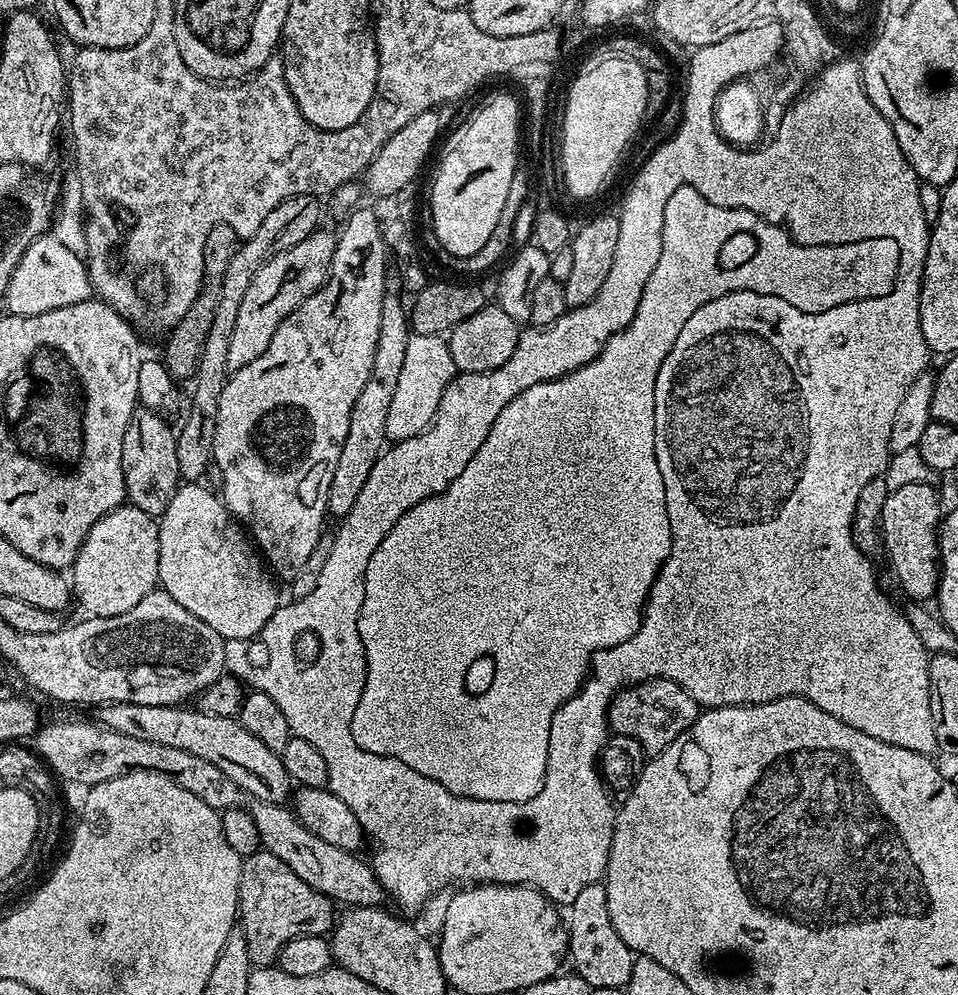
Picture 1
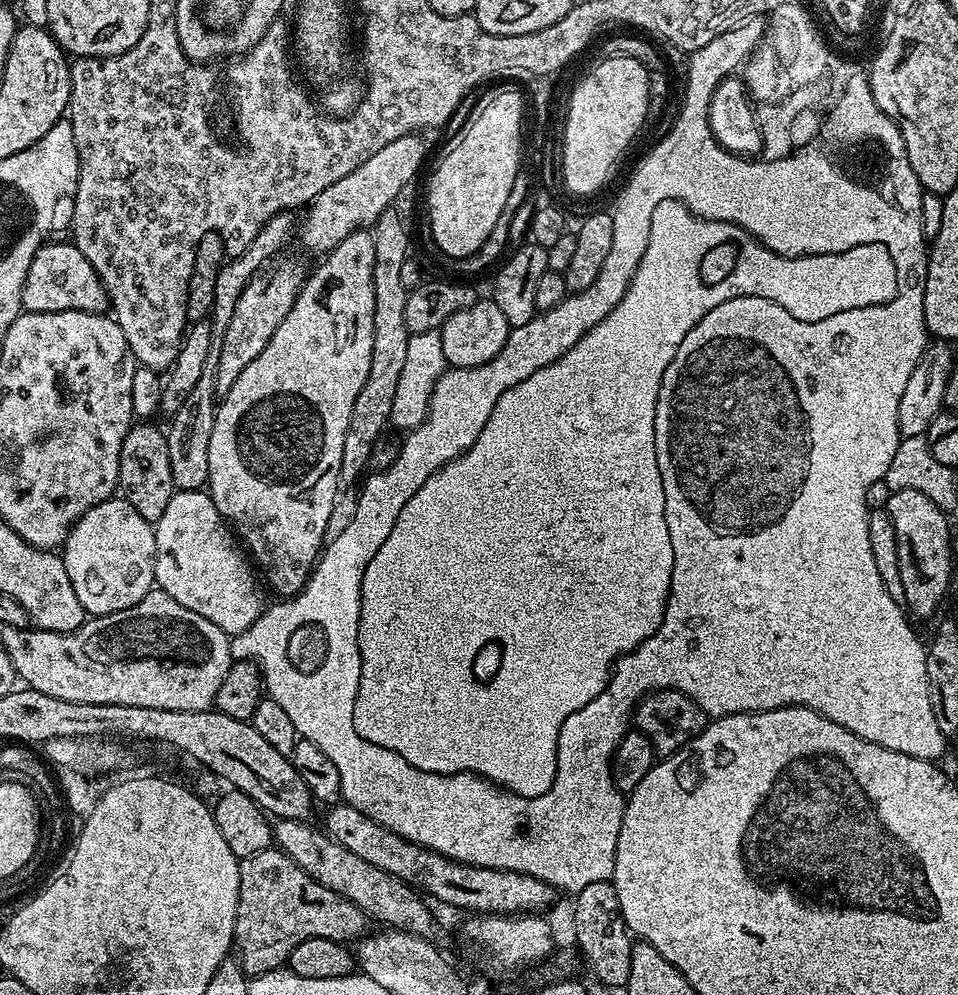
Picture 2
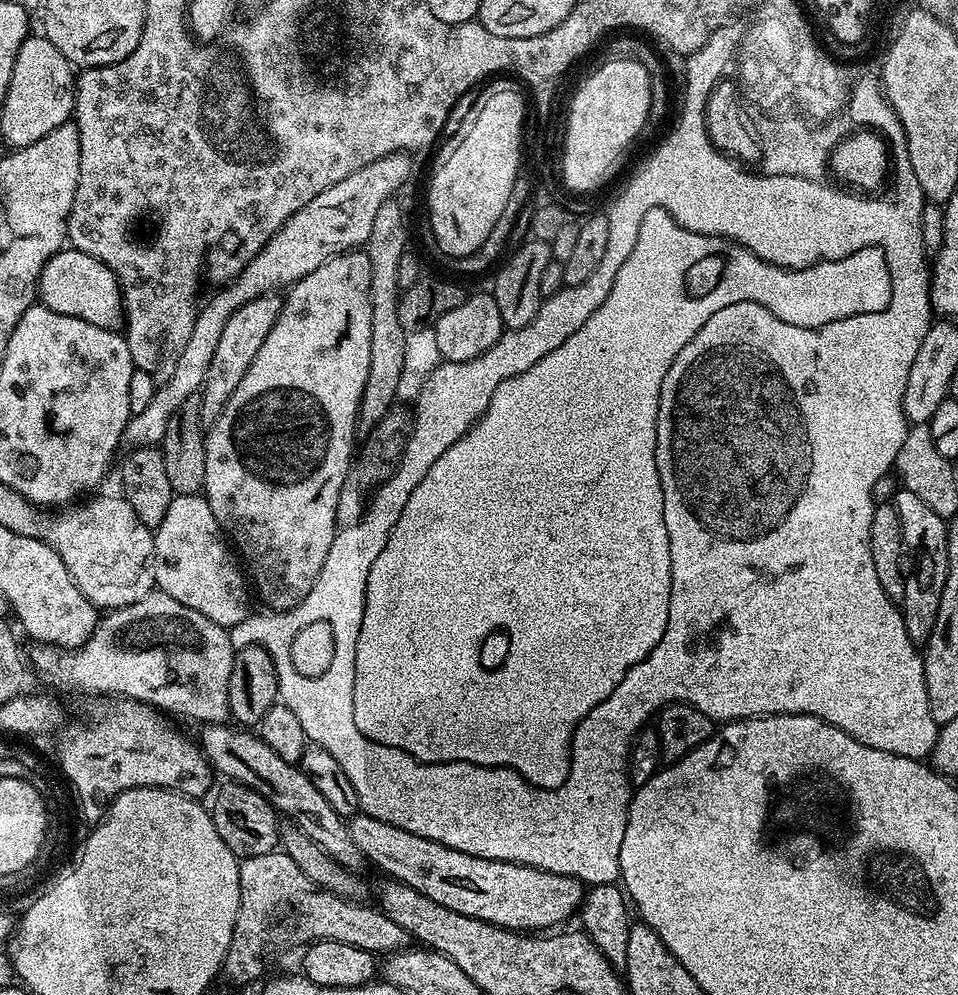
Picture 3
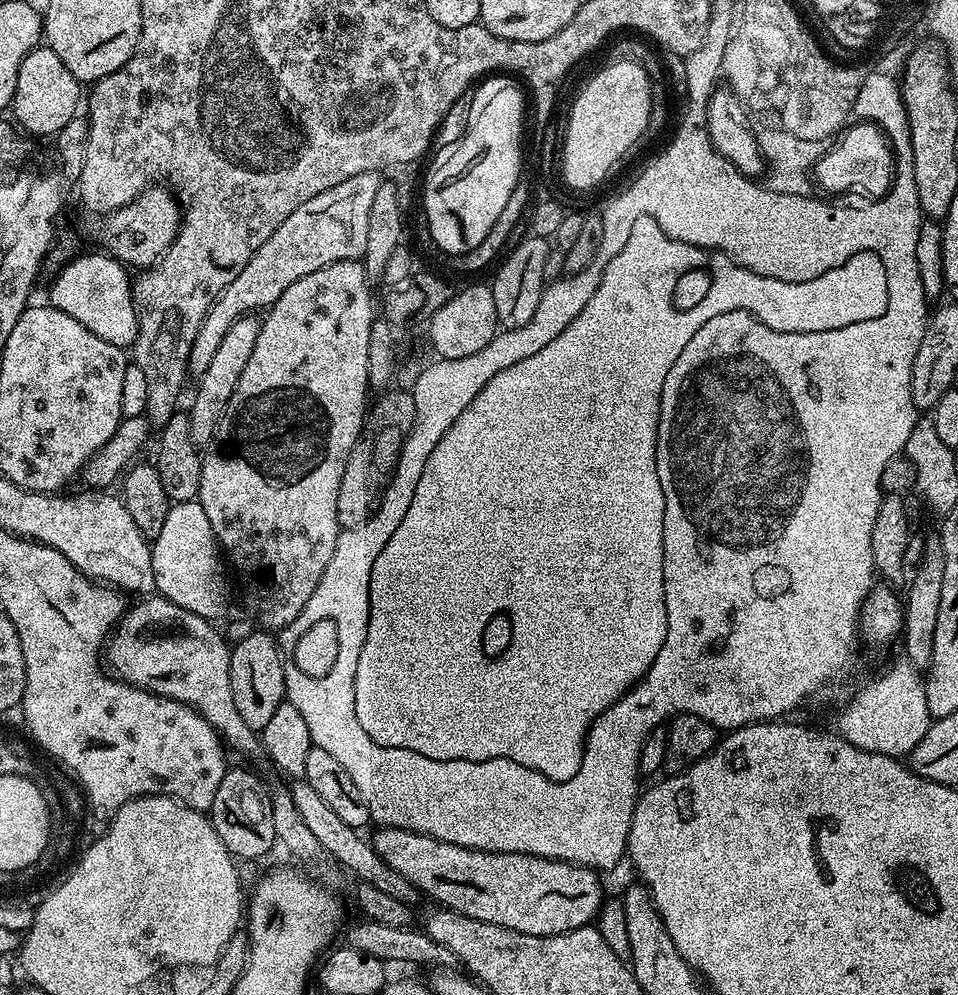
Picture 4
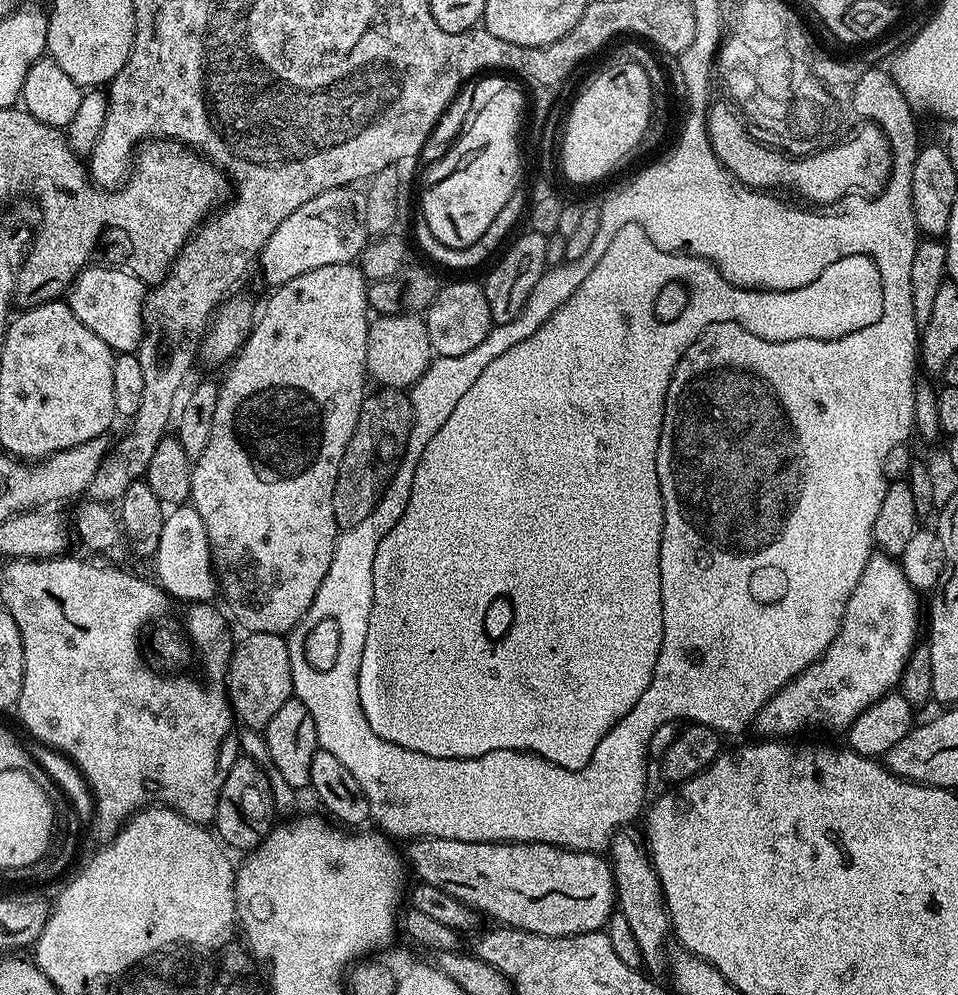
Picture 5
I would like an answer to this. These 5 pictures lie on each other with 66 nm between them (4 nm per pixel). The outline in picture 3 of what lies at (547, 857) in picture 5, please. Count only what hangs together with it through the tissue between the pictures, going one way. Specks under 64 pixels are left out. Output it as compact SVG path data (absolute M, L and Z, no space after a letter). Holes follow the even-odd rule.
M355 815L348 820L348 833L354 838L354 846L362 850L365 861L381 868L385 877L401 880L406 886L418 890L418 894L427 894L438 902L438 906L458 910L458 914L484 920L497 928L552 930L555 924L571 916L573 919L584 902L586 888L579 880L550 874L534 866L478 858L430 838L410 834L410 830L390 826L390 822L378 818Z

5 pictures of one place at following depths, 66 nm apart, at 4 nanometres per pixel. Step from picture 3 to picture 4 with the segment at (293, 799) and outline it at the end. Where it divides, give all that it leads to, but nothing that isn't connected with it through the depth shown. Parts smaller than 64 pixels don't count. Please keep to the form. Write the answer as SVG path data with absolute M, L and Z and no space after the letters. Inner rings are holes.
M300 778L291 785L290 789L294 803L298 806L303 821L306 822L307 829L357 881L370 883L383 893L390 894L390 898L396 898L409 906L416 906L416 903L422 900L422 893L413 884L406 882L406 878L402 878L402 874L398 874L398 870L390 870L390 866L386 866L386 862L382 862L382 858L374 851L371 843L365 837L364 840L360 837L363 835L357 829L346 826L346 822L342 822L342 818L338 818L338 814L334 814L334 810L330 810L330 806L326 806L326 801L315 792L314 786L310 786Z

